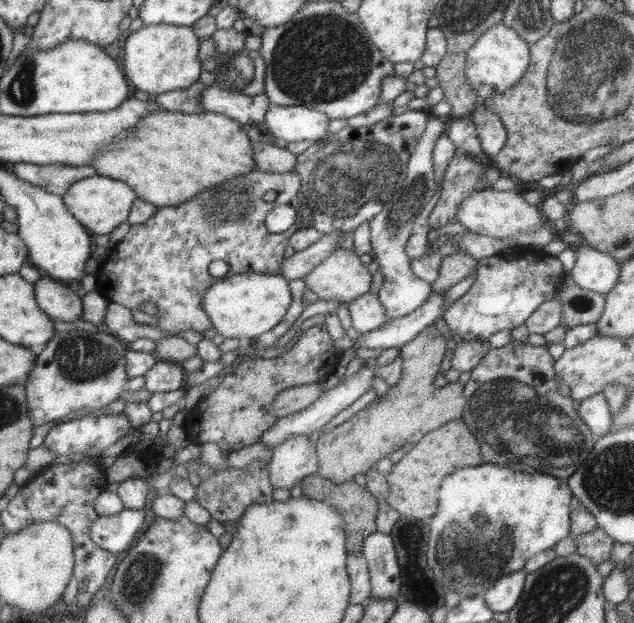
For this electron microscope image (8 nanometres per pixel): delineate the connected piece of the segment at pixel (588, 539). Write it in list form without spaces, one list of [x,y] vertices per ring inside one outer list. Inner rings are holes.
[[[599,527],[583,534],[574,534],[576,553],[591,559],[594,564],[610,560],[615,541]]]

